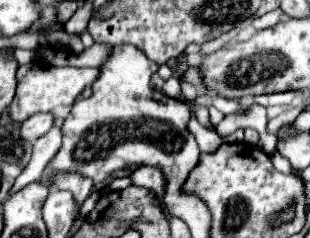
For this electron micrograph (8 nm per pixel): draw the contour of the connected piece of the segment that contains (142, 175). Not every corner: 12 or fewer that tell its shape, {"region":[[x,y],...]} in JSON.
{"region":[[141,166],[131,174],[133,184],[165,194],[159,166]]}

